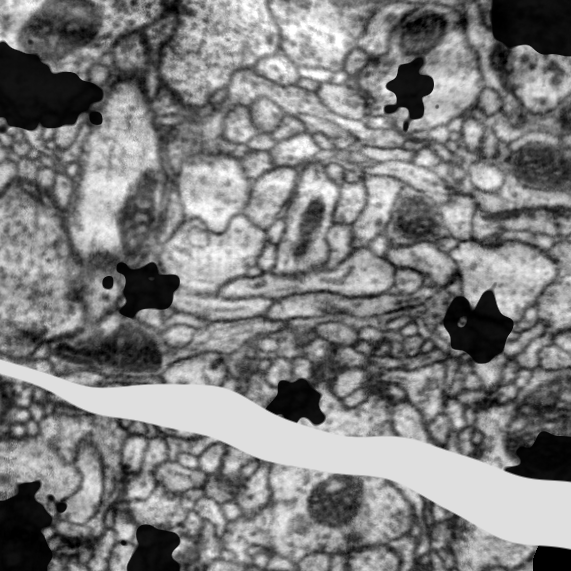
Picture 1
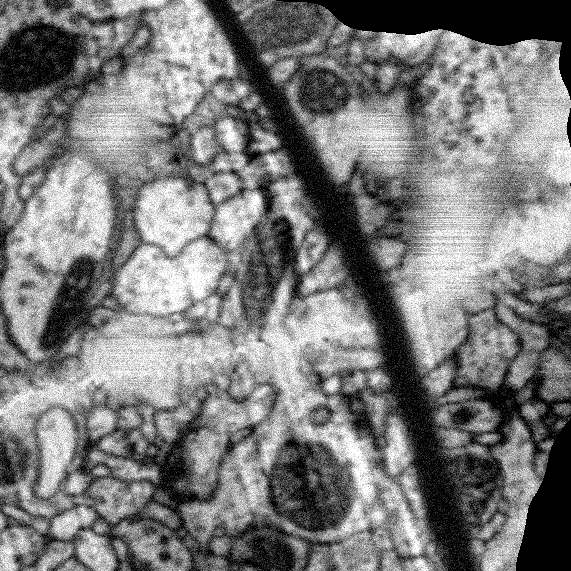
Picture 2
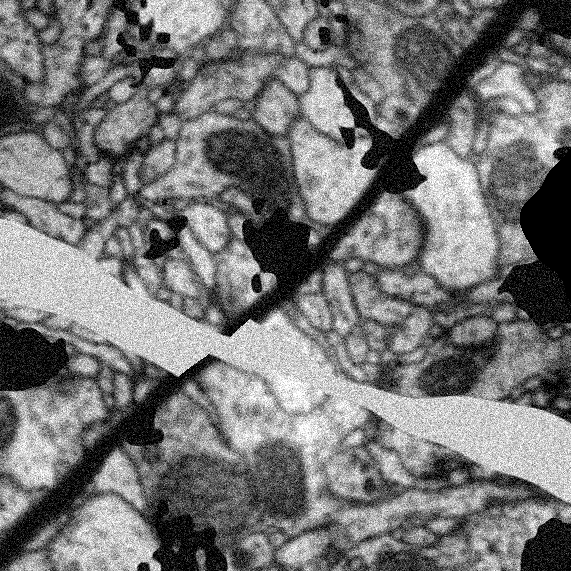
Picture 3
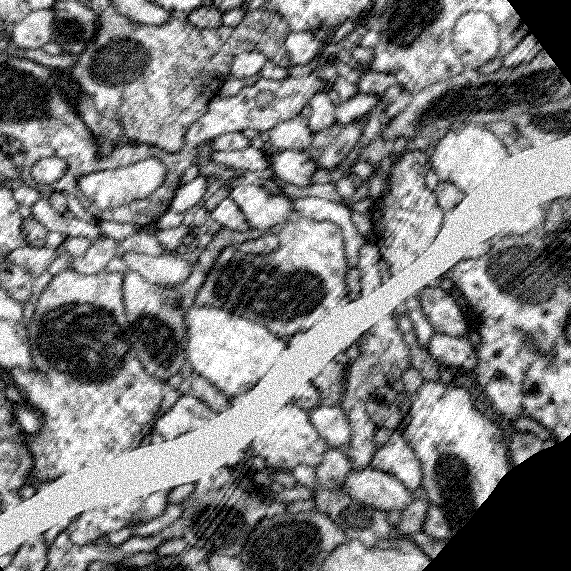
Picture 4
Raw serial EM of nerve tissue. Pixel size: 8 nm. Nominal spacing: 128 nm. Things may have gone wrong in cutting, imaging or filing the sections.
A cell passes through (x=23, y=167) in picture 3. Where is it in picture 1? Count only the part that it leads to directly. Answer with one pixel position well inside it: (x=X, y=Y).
(x=500, y=281)

